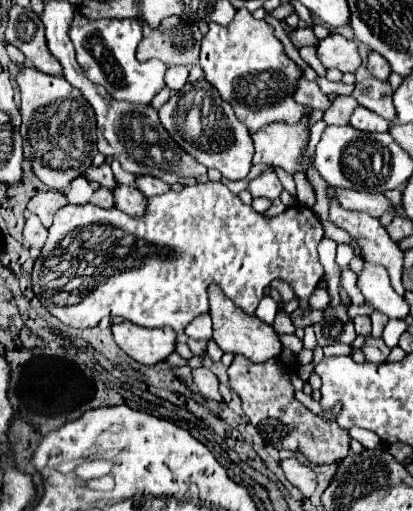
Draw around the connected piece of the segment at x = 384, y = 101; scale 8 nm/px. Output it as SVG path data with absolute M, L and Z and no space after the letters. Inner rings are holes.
M368 78L368 80L356 82L352 98L360 106L380 114L386 120L394 120L396 118L396 110L392 106L392 88L390 88L388 82L380 82L376 78Z

